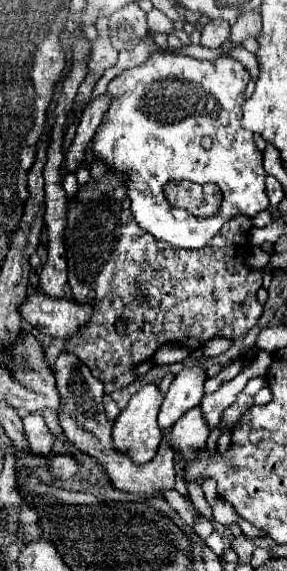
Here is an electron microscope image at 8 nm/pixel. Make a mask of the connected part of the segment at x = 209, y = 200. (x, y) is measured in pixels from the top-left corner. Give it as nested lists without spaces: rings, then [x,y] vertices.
[[[167,183],[165,195],[173,207],[185,209],[195,217],[211,217],[211,213],[217,213],[221,207],[221,191],[219,187],[207,183],[207,185],[195,185],[195,183]]]

